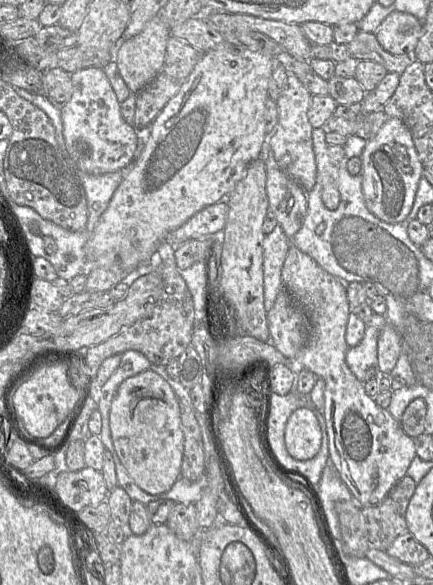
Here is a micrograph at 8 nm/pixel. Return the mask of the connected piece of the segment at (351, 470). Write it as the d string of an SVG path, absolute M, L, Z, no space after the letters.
M290 245L282 268L283 289L308 322L308 339L294 361L325 381L324 408L329 459L341 480L362 507L380 503L402 479L416 456L414 439L409 437L387 409L376 404L346 363L349 346L345 332L351 306L346 284L325 271L309 255Z

